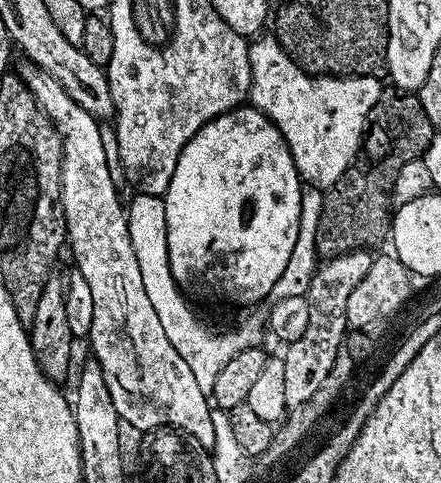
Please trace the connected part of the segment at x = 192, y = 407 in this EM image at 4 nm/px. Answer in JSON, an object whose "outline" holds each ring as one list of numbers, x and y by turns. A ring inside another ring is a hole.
{"outline":[[26,64,23,70,20,70,20,77,26,86,32,92,32,96,40,104,40,108,52,119,56,132,62,141,62,167,60,168,60,196,62,197,62,218,66,222,66,242,68,250,74,253,73,265,80,272,80,276,84,276,88,289,92,292,92,328,88,335,88,343,90,342,89,353,92,355,93,361,100,364,100,372,104,372,104,384,108,386,108,393,112,396,112,404,116,408,119,419,127,427,135,426,138,430,146,430,145,432,153,432,159,428,173,428,181,430,184,434,191,434,196,440,200,440,200,444,210,448,214,445,212,420,210,412,211,403,208,396,204,392,200,392,200,384,196,384,196,376,192,376,192,372,188,368,188,364,180,356,180,352,176,352,176,348,172,348,172,343,168,341,168,336,164,332,164,327,160,324,160,319,156,317,156,312,152,309,152,304,148,300,148,295,144,292,144,283,140,277,140,268,136,265,136,252,132,252,132,240,128,236,128,220,126,219,126,206,124,202,118,199,118,190,116,180,112,176,112,172,106,163,104,156,104,140,102,139,103,127,100,125,99,119,92,117,88,112,84,112,84,108,80,108,80,104,76,104,76,100,72,100,68,96,68,92,64,92,64,88,60,88,60,84,52,76,48,76,48,72,44,72,39,66]]}

